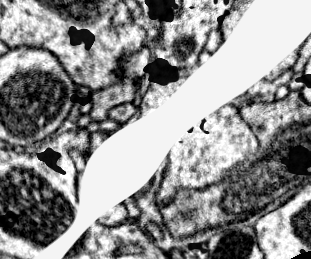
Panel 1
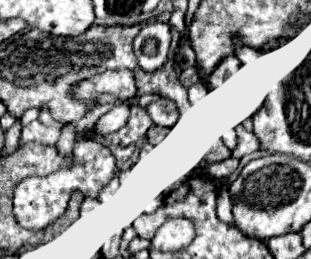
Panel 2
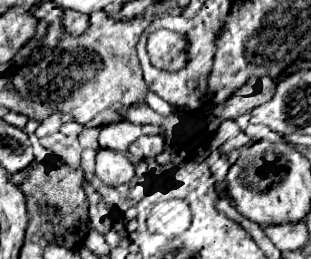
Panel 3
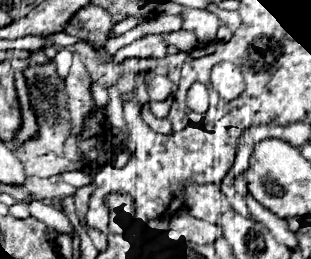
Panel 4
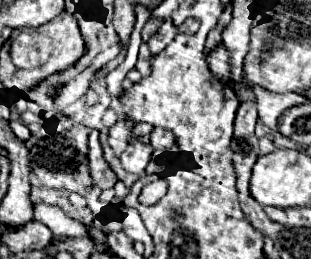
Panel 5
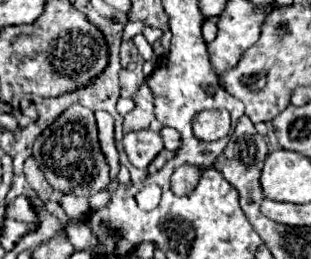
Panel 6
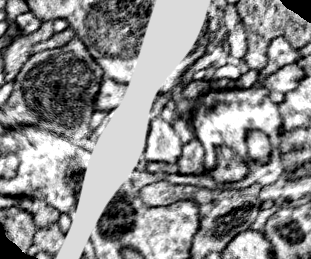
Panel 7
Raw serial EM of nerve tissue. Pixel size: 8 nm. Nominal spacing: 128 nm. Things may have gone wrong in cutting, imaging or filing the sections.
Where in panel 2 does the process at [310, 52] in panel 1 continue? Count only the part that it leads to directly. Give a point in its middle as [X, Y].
[12, 142]

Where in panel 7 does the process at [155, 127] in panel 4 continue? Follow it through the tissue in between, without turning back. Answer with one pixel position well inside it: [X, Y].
[191, 163]

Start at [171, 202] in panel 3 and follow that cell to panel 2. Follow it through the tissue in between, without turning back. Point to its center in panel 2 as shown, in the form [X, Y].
[176, 233]

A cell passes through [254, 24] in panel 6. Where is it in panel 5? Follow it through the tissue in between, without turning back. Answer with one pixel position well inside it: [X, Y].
[219, 62]

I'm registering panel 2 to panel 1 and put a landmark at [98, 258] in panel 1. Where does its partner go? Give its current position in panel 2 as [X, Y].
[247, 23]

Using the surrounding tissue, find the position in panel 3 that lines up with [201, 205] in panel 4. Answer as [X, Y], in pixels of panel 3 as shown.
[236, 111]

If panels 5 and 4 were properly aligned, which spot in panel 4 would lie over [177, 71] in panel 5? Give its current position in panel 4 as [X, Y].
[134, 188]

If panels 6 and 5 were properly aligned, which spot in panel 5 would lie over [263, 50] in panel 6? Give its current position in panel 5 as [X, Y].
[264, 49]

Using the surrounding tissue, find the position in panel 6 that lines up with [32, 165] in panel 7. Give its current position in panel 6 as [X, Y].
[91, 242]

